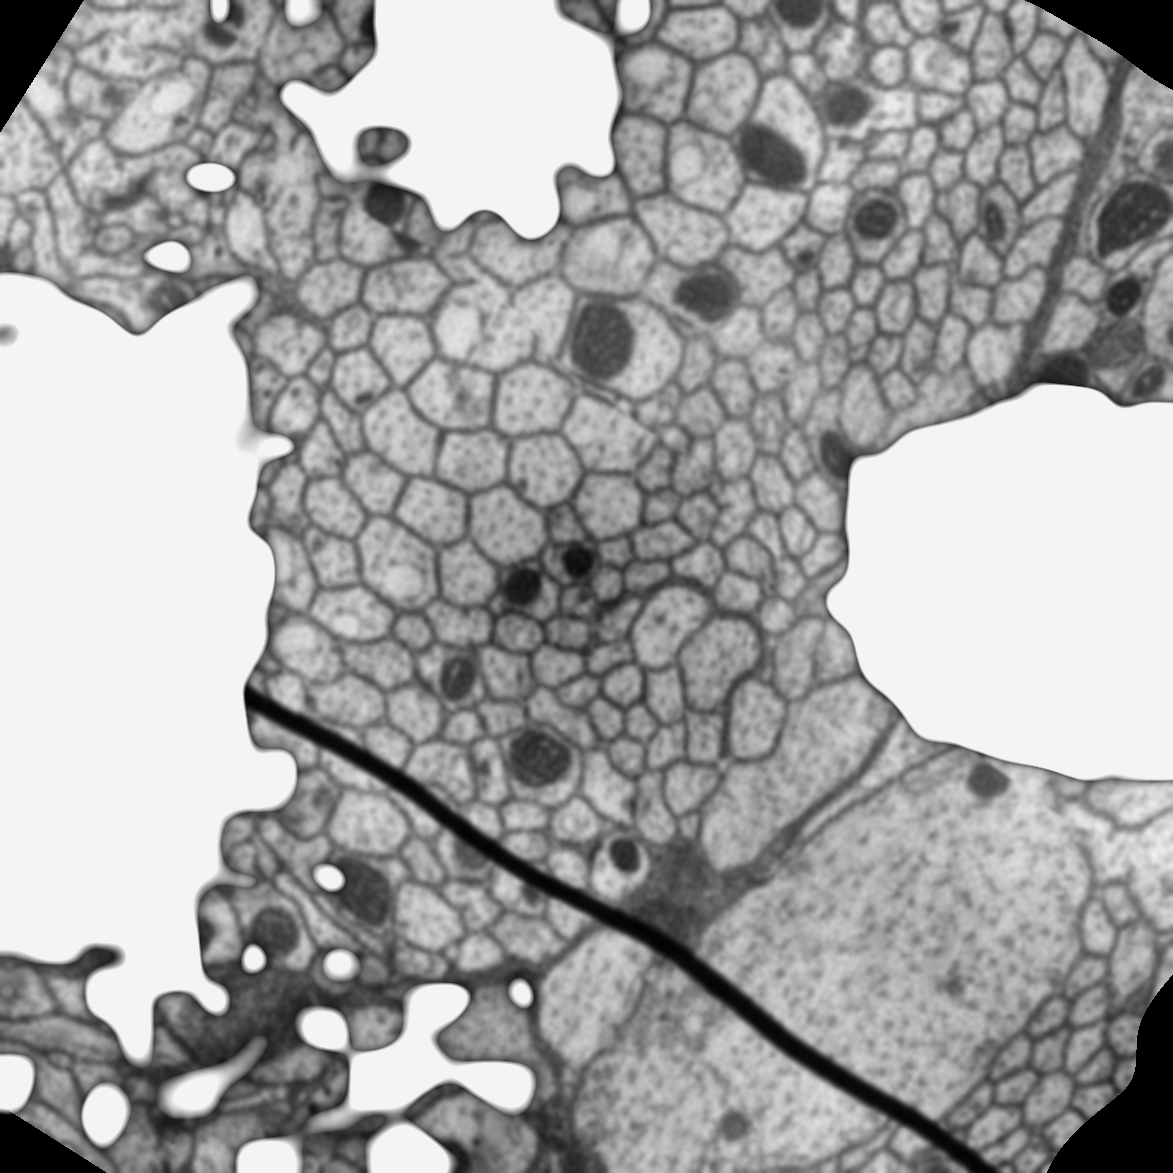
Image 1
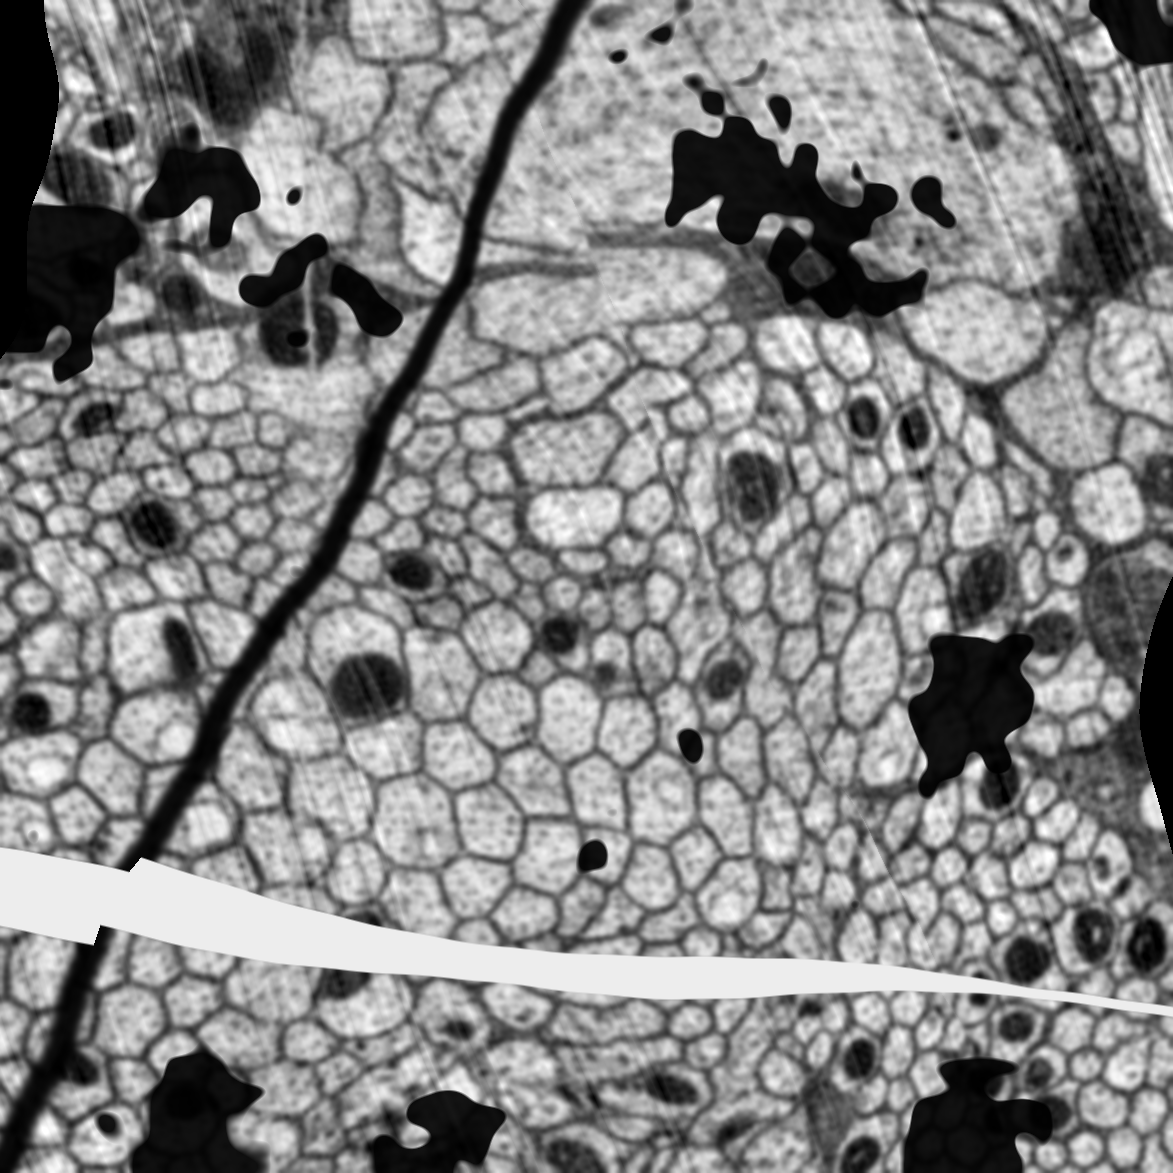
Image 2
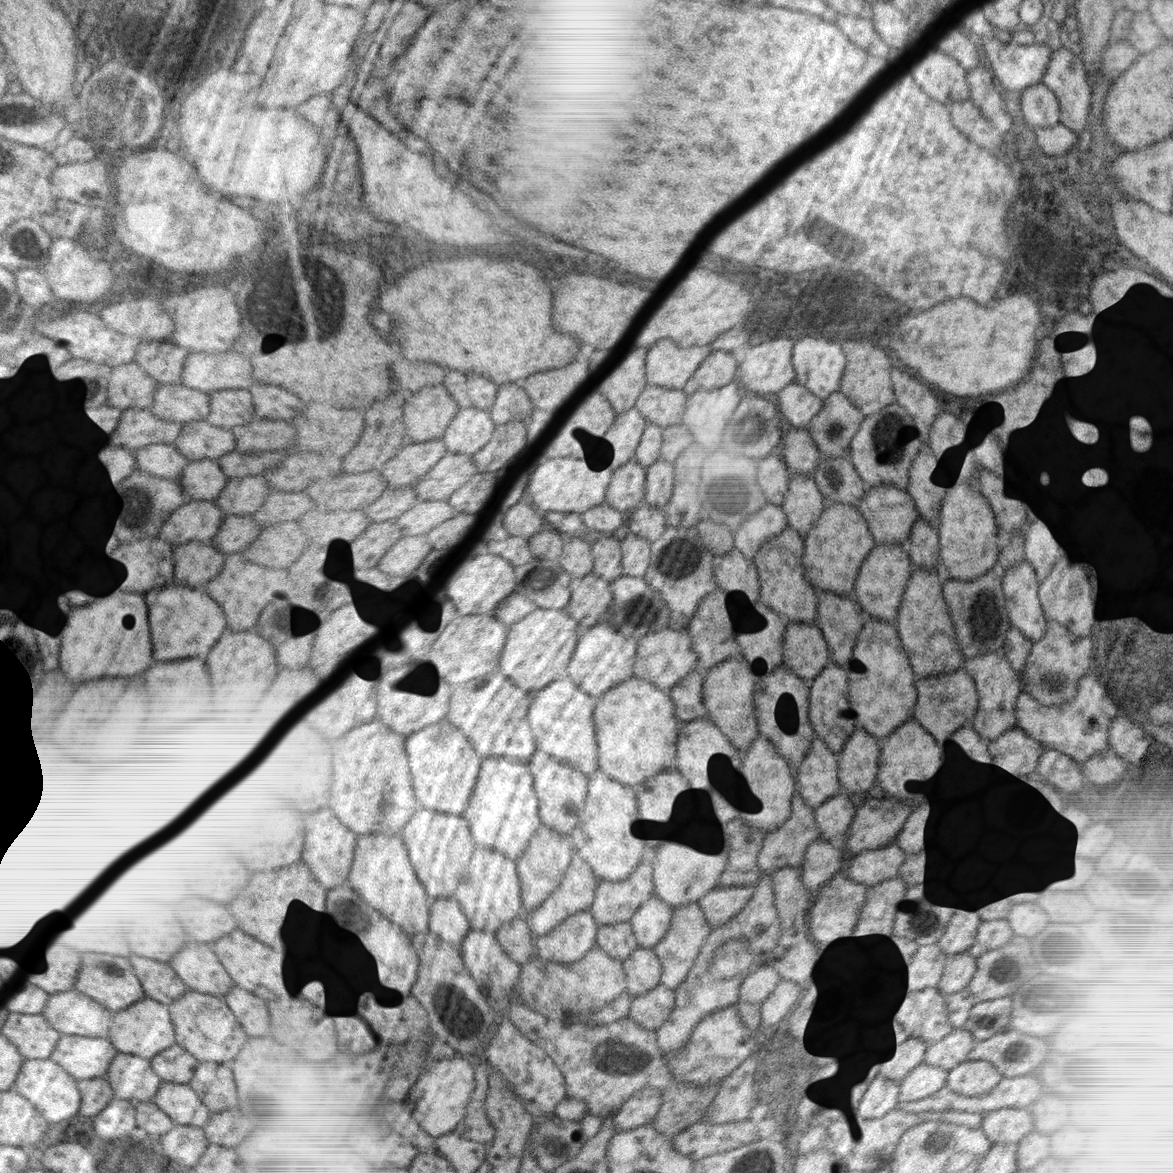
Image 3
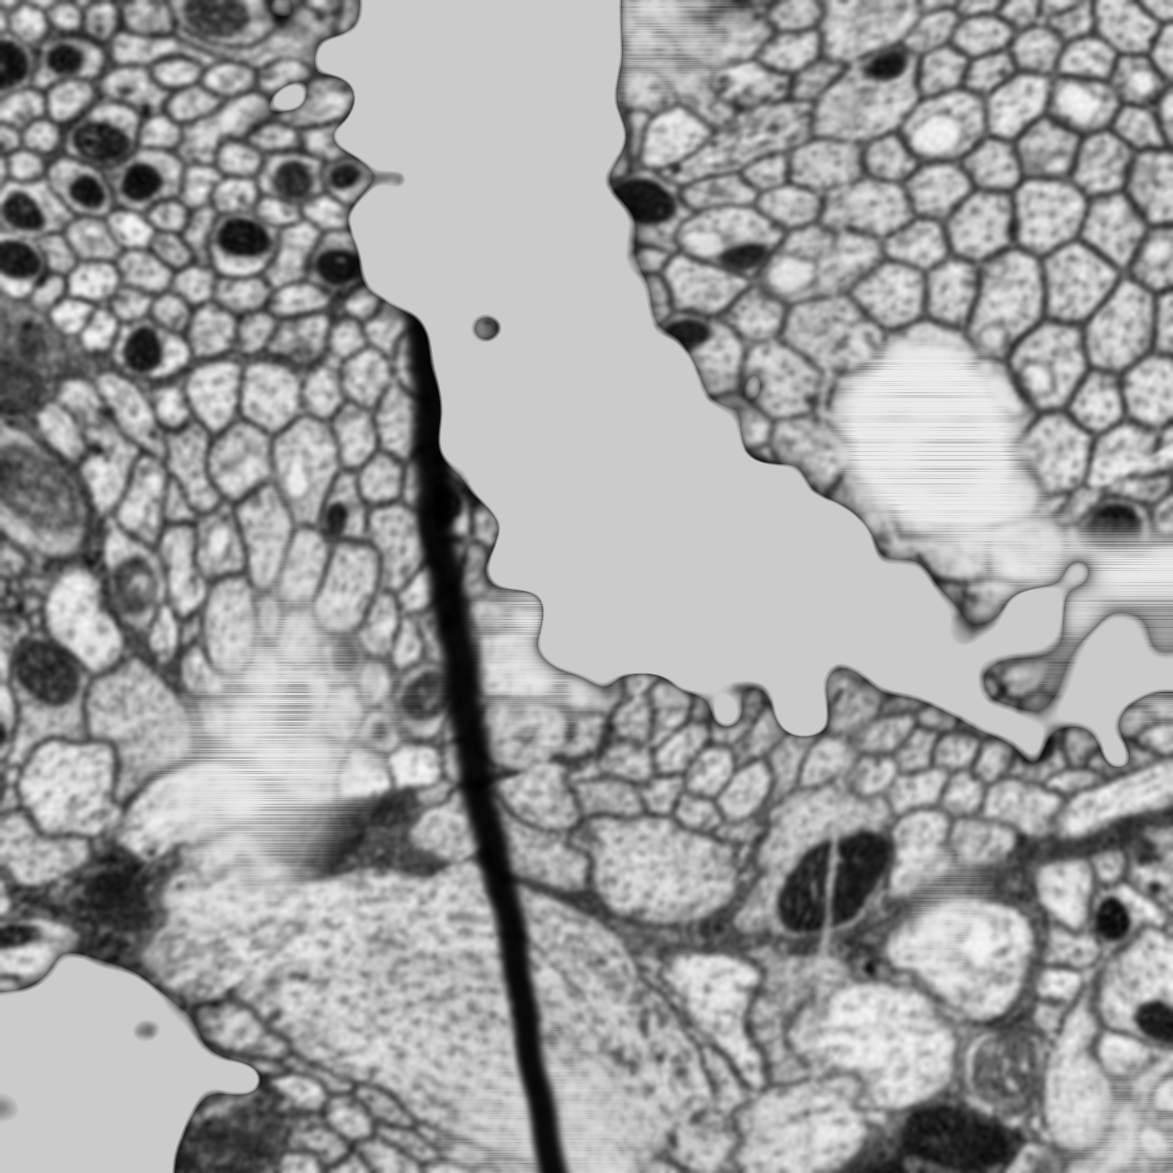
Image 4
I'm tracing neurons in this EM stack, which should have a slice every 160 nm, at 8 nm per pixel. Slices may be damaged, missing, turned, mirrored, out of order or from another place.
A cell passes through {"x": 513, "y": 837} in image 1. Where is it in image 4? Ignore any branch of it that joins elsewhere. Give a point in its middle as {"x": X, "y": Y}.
{"x": 374, "y": 681}

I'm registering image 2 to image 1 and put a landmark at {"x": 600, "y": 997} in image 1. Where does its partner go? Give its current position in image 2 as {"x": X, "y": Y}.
{"x": 952, "y": 320}

